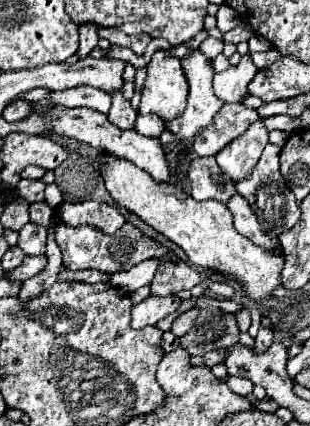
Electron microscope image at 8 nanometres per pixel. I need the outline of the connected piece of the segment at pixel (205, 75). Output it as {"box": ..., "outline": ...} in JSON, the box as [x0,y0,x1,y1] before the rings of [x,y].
{"box":[164,50,222,144],"outline":[[[192,50],[182,58],[182,70],[188,80],[188,104],[186,110],[174,118],[172,122],[166,122],[164,126],[184,138],[184,144],[194,142],[194,134],[214,118],[214,114],[220,110],[222,102],[214,96],[212,90],[212,60],[206,58],[200,50]]]}

